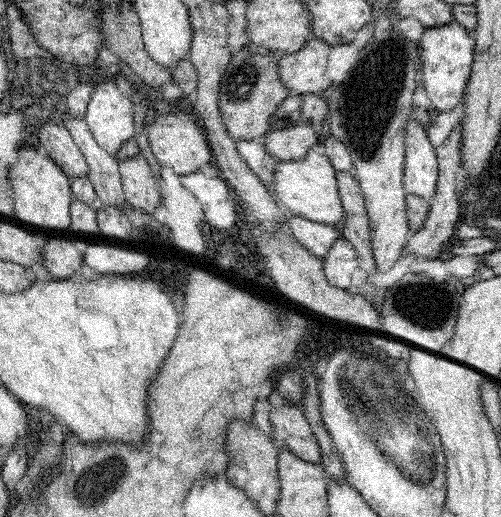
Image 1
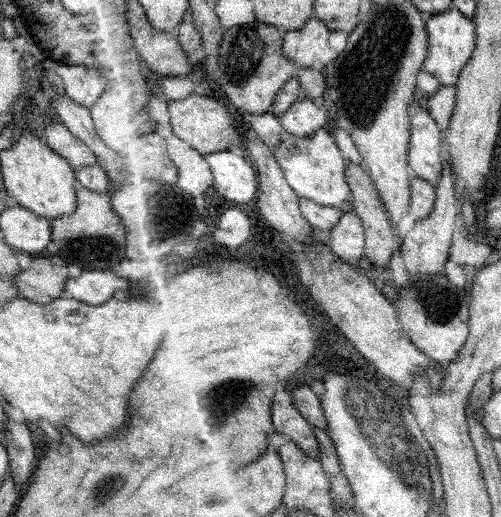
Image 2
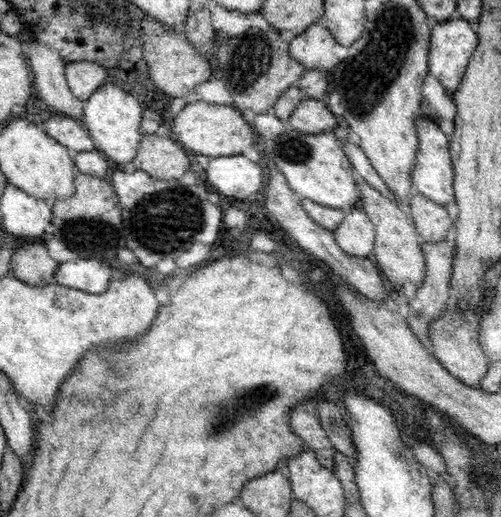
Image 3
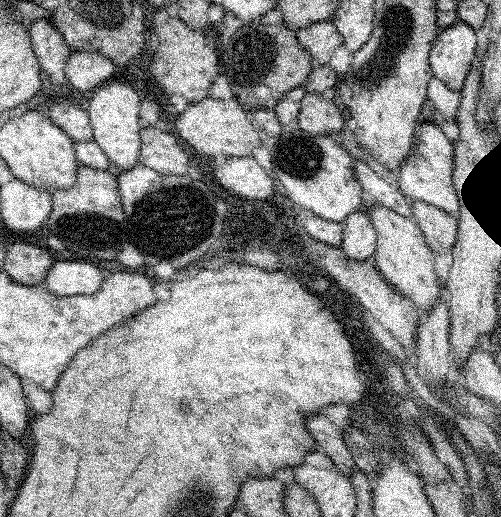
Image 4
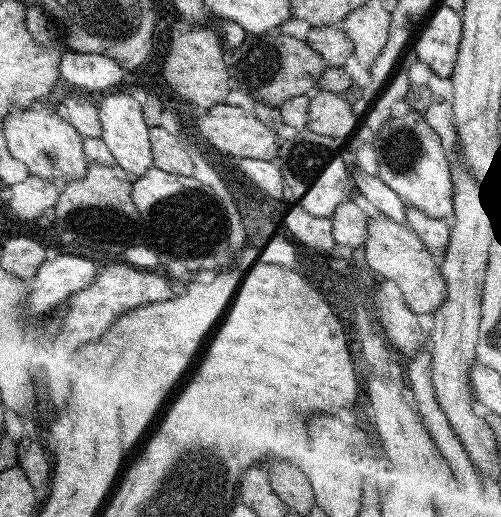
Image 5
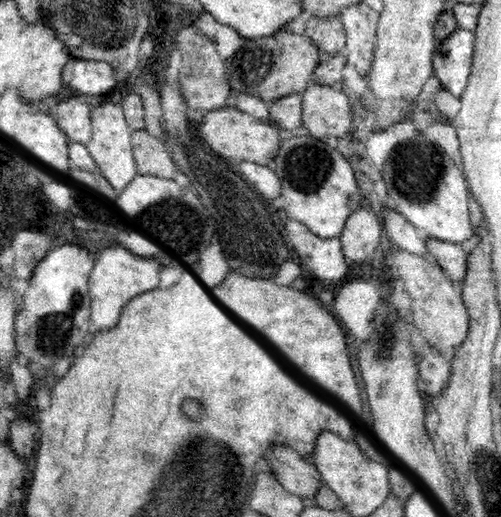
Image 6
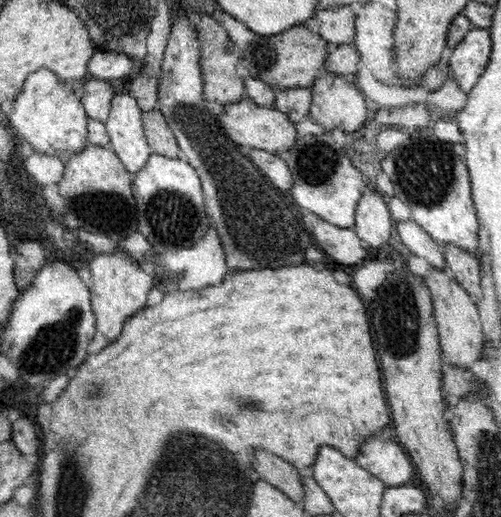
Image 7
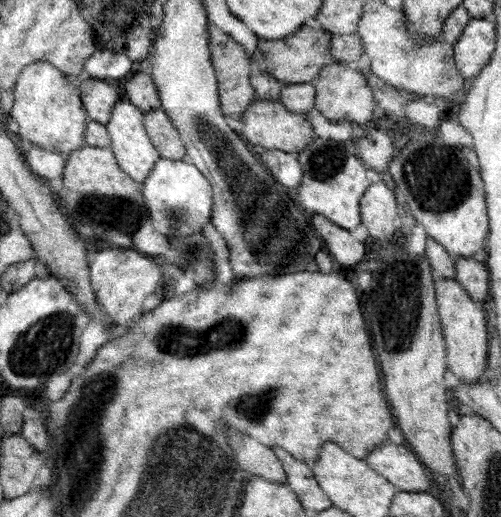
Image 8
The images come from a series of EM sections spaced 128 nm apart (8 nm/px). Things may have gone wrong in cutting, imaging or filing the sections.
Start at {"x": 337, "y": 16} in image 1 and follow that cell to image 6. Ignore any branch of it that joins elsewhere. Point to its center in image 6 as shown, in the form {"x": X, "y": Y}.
{"x": 361, "y": 23}

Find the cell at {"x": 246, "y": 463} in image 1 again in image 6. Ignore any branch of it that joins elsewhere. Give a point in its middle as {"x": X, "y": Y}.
{"x": 269, "y": 498}

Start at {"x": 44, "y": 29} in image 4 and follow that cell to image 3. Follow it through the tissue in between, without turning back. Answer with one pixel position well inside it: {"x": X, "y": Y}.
{"x": 48, "y": 69}

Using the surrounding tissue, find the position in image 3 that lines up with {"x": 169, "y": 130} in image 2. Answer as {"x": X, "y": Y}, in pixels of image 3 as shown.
{"x": 171, "y": 138}

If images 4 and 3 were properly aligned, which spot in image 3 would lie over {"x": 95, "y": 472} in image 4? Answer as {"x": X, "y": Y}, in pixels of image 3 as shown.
{"x": 97, "y": 476}

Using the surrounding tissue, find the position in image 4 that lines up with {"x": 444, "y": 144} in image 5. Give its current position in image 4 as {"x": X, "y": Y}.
{"x": 459, "y": 153}

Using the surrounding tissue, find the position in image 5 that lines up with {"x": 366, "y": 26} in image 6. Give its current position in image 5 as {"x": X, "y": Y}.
{"x": 382, "y": 26}

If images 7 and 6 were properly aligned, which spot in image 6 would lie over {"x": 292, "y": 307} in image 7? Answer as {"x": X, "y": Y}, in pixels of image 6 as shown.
{"x": 274, "y": 329}

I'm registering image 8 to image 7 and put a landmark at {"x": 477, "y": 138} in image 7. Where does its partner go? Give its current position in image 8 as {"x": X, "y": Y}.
{"x": 480, "y": 135}

